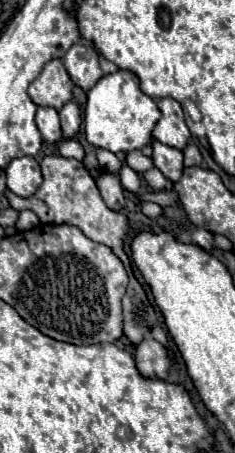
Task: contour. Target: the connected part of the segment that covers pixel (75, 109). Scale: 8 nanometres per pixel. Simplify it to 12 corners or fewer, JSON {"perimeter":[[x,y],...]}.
{"perimeter":[[71,100],[59,110],[63,138],[75,136],[81,124],[79,106]]}

